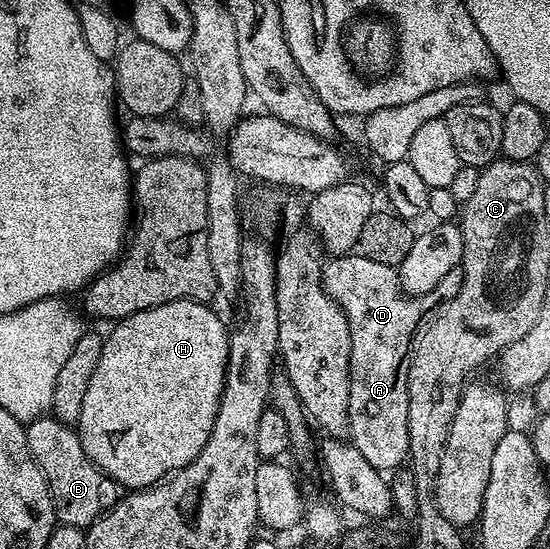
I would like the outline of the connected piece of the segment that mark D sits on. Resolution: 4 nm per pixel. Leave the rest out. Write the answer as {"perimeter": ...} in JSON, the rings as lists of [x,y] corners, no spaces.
{"perimeter":[[[350,252],[328,259],[330,262],[320,267],[319,281],[322,290],[336,306],[341,307],[349,325],[349,340],[355,340],[355,360],[359,370],[365,370],[367,364],[373,368],[375,362],[379,368],[397,364],[399,346],[407,340],[407,330],[418,328],[422,320],[436,311],[441,301],[432,294],[406,294],[399,288],[399,274],[387,264],[367,260],[367,256]]]}

